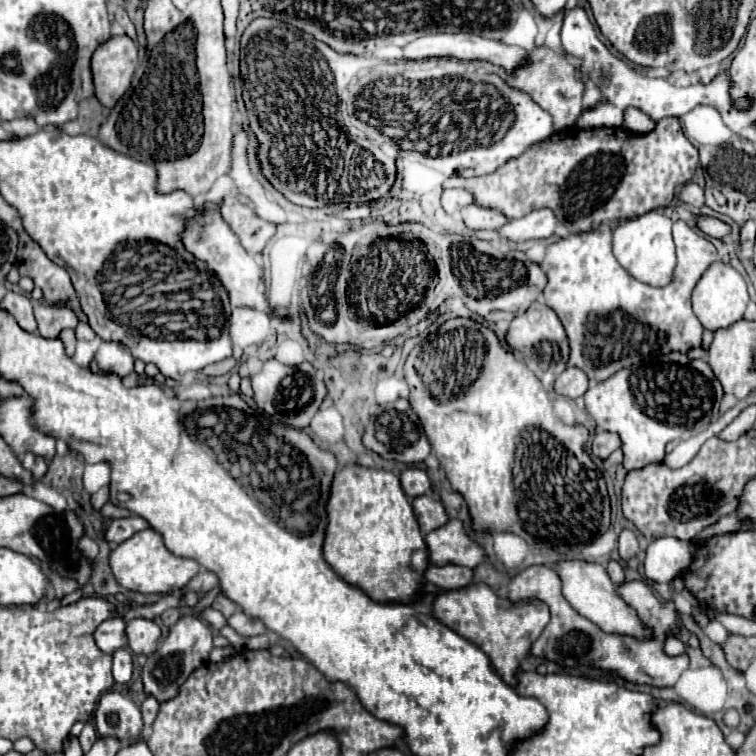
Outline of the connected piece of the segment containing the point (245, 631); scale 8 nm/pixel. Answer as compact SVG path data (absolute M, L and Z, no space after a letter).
M236 612L234 616L230 616L230 618L228 618L228 624L230 624L238 634L242 634L242 636L258 636L258 634L264 634L264 632L266 632L266 628L264 628L264 624L262 624L260 620L250 618L250 616L246 616L244 612Z

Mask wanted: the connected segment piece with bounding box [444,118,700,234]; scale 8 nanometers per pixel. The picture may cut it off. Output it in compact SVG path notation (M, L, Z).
M662 118L646 136L626 132L624 128L566 128L552 134L548 140L530 146L518 158L508 160L496 172L478 178L452 178L444 182L444 188L460 186L474 196L474 202L482 208L492 208L506 218L522 218L536 208L550 208L560 224L572 234L596 230L606 220L632 220L654 208L664 208L672 202L678 188L690 182L699 167L699 152L684 136L678 118Z

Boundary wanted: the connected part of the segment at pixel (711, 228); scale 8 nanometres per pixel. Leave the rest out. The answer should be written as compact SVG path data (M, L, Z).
M698 216L698 228L700 228L704 234L712 236L712 238L722 238L724 234L730 232L730 226L728 226L728 224L724 224L724 222L718 220L718 218L708 218L708 216Z

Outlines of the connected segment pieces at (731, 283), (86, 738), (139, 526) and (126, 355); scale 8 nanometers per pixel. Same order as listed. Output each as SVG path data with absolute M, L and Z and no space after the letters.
M714 262L704 276L700 278L700 282L694 288L692 294L692 308L694 314L698 316L698 320L702 322L702 326L710 332L716 332L720 328L728 328L734 322L738 322L744 316L746 304L748 304L748 290L746 290L746 282L744 278L728 264L724 262Z
M86 724L78 740L80 740L80 744L82 744L82 750L84 750L84 752L86 752L86 750L90 750L90 746L96 742L96 730L94 730L94 726L92 726L92 724Z
M128 516L120 520L112 520L106 530L106 540L110 544L122 544L128 538L132 538L136 532L150 528L150 524L142 516Z
M102 342L100 350L96 352L96 364L102 372L116 374L118 378L128 376L134 370L134 358L130 350L118 342Z

